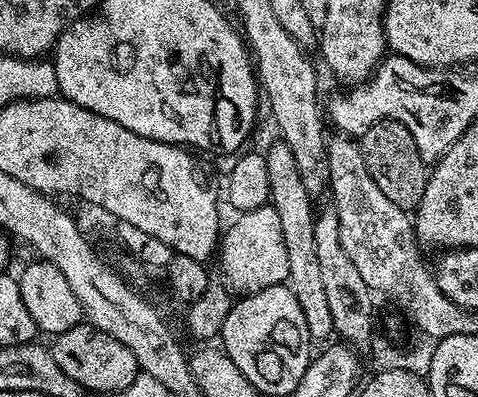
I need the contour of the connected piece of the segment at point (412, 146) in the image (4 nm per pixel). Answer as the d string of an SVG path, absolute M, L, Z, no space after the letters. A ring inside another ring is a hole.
M390 119L377 121L366 127L358 146L363 152L365 165L373 177L373 182L377 183L382 194L403 210L418 209L419 200L425 191L429 165L423 160L421 151L417 151L417 143L409 127L405 127L405 123Z

